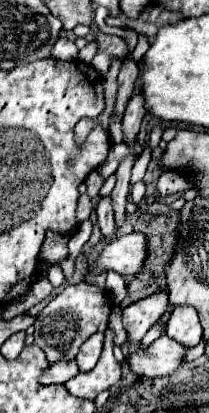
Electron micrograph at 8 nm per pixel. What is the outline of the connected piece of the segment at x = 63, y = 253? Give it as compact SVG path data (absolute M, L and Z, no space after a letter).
M47 232L45 242L41 246L41 252L39 252L39 258L41 260L47 260L51 264L57 264L59 260L67 258L67 242L69 242L69 236L67 234Z

